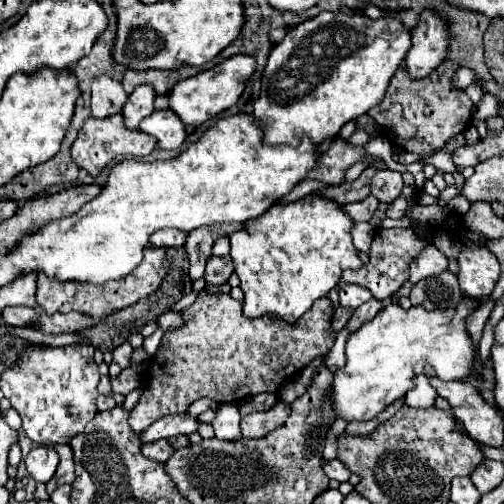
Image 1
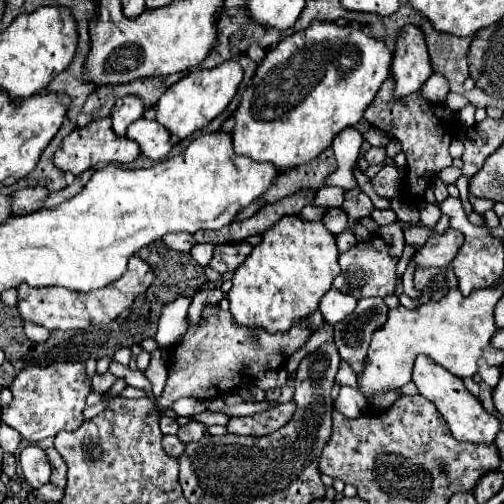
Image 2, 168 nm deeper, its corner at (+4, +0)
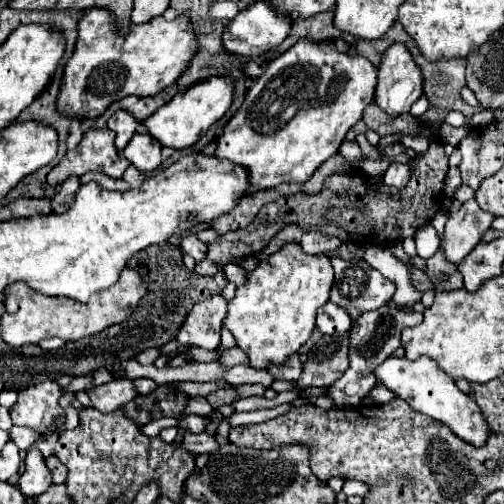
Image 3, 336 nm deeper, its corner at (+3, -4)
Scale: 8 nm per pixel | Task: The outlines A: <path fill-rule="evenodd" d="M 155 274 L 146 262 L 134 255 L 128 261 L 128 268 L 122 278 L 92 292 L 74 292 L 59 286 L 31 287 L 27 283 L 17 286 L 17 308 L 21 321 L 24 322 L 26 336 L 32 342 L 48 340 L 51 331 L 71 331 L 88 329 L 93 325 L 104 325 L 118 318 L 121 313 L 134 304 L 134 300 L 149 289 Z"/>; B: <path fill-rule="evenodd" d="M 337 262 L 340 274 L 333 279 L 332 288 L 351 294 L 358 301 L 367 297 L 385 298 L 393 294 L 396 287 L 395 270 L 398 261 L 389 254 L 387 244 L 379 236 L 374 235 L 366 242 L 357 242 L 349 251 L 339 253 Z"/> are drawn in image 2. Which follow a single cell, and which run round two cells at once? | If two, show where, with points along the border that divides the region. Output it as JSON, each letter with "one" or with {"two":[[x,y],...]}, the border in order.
{"A":{"two":[[24,323],[36,323],[50,331]]},"B":"one"}

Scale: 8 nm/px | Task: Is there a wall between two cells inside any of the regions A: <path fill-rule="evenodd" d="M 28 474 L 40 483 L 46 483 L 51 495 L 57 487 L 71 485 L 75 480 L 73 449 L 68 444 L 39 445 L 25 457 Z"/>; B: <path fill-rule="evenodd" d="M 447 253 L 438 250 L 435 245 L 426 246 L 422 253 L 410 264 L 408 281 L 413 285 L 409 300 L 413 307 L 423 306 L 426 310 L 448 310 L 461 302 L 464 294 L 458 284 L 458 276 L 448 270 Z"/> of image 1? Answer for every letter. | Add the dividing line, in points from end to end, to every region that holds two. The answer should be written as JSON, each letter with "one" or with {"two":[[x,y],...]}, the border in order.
{"A":{"two":[[54,446],[59,460],[54,474],[47,483]]},"B":{"two":[[447,269],[435,275],[425,277],[413,285]]}}

